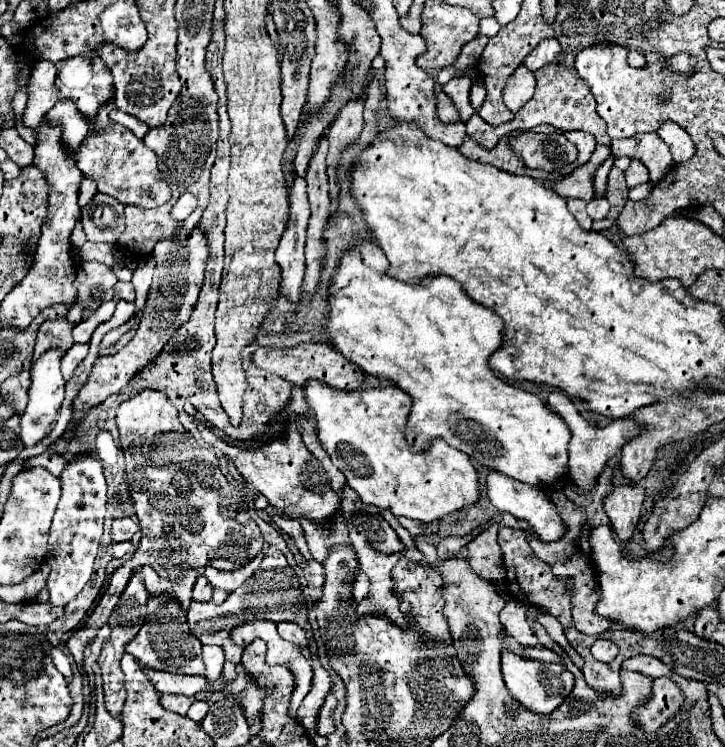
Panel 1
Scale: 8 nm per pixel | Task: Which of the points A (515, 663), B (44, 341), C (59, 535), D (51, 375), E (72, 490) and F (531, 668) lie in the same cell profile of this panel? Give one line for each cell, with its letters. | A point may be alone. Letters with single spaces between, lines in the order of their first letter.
A F
B
C E
D

